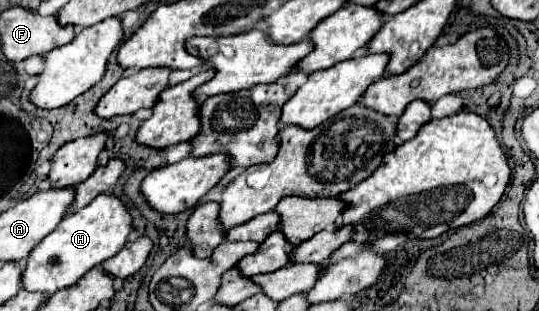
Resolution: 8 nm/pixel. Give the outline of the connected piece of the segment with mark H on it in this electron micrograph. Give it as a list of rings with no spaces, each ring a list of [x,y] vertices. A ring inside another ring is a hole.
[[[98,195],[84,209],[66,215],[56,231],[46,235],[28,255],[22,271],[22,287],[26,291],[54,293],[74,285],[86,271],[114,257],[132,231],[132,219],[126,205],[114,195]]]

